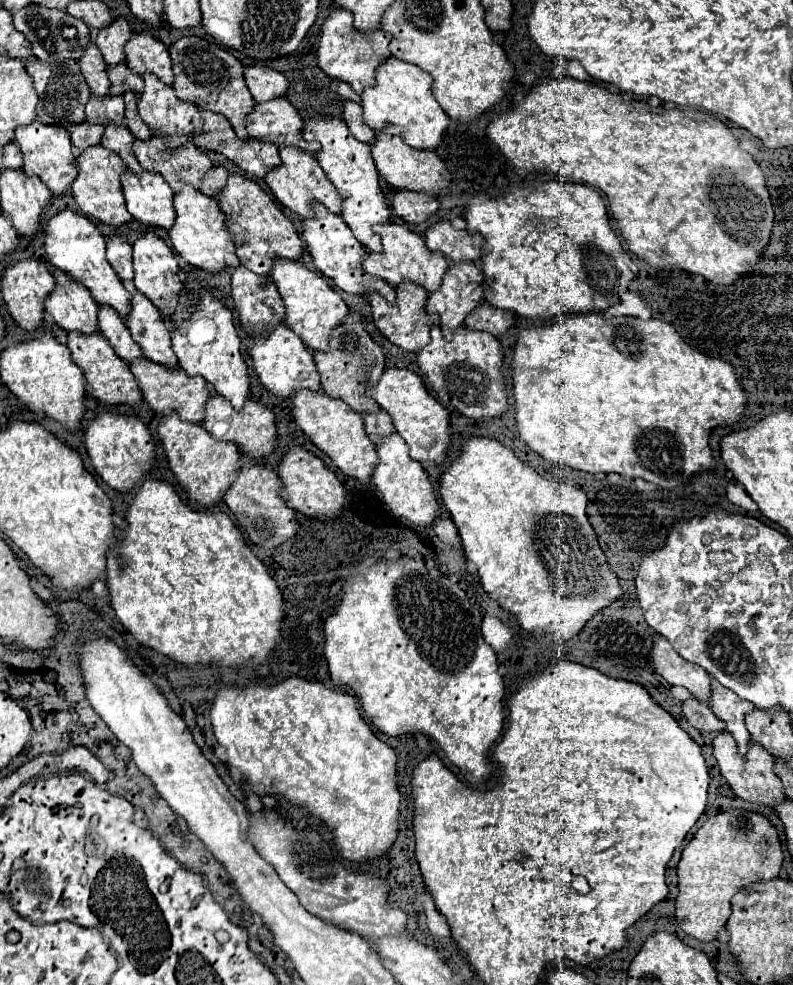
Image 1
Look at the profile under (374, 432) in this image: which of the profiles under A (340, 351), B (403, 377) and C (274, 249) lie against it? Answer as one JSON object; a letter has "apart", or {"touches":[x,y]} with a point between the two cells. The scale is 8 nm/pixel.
{"A":{"touches":[371,411]},"B":{"touches":[390,417]},"C":"apart"}

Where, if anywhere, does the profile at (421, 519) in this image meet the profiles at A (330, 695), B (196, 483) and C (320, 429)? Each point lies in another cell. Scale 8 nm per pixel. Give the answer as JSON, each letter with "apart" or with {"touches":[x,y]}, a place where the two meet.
{"A":"apart","B":"apart","C":{"touches":[376,464]}}

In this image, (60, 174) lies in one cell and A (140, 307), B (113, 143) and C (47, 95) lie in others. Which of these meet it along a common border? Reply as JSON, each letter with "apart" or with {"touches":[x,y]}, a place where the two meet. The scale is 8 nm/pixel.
{"A":"apart","B":"apart","C":{"touches":[53,124]}}

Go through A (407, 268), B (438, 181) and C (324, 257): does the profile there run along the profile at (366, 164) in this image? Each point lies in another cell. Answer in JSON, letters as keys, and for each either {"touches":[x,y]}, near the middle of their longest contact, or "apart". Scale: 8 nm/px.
{"A":{"touches":[379,236]},"B":{"touches":[373,160]},"C":{"touches":[352,232]}}

